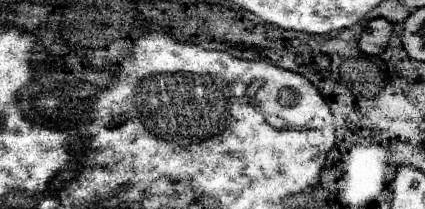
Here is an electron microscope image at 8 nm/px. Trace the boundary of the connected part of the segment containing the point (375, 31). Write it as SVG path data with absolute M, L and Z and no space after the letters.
M378 17L378 19L372 19L366 29L362 31L362 37L358 41L358 49L362 53L368 53L368 55L380 55L388 41L390 41L390 33L392 33L392 23Z

